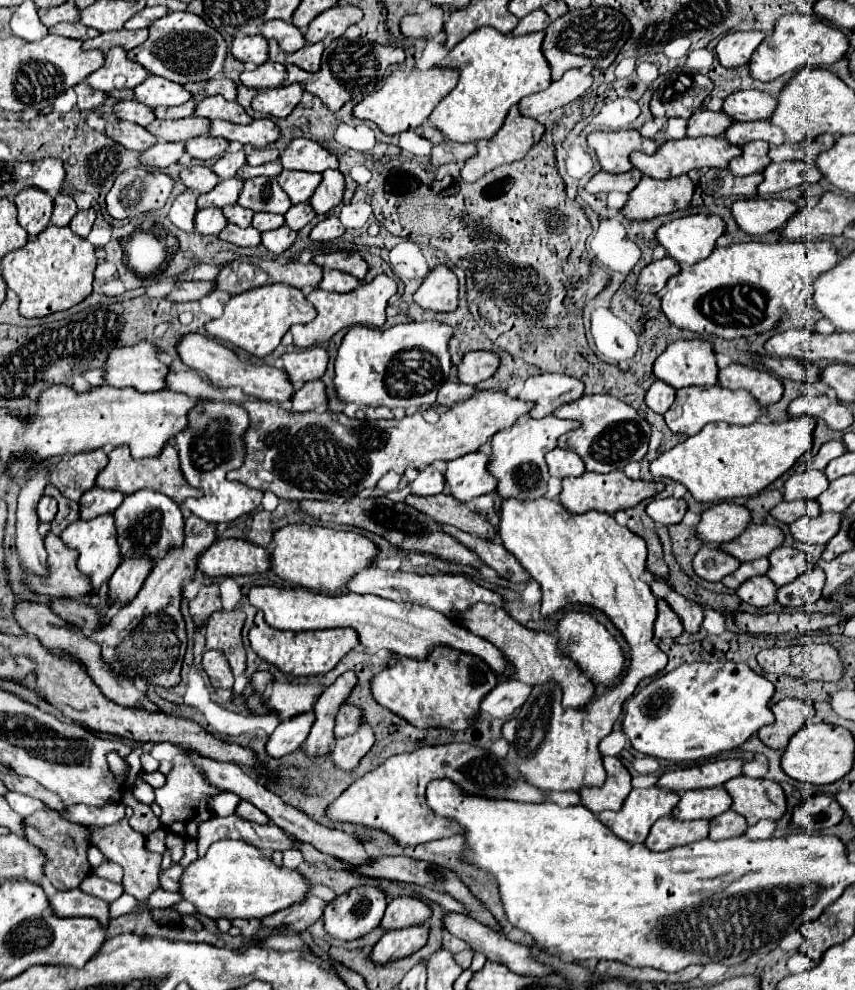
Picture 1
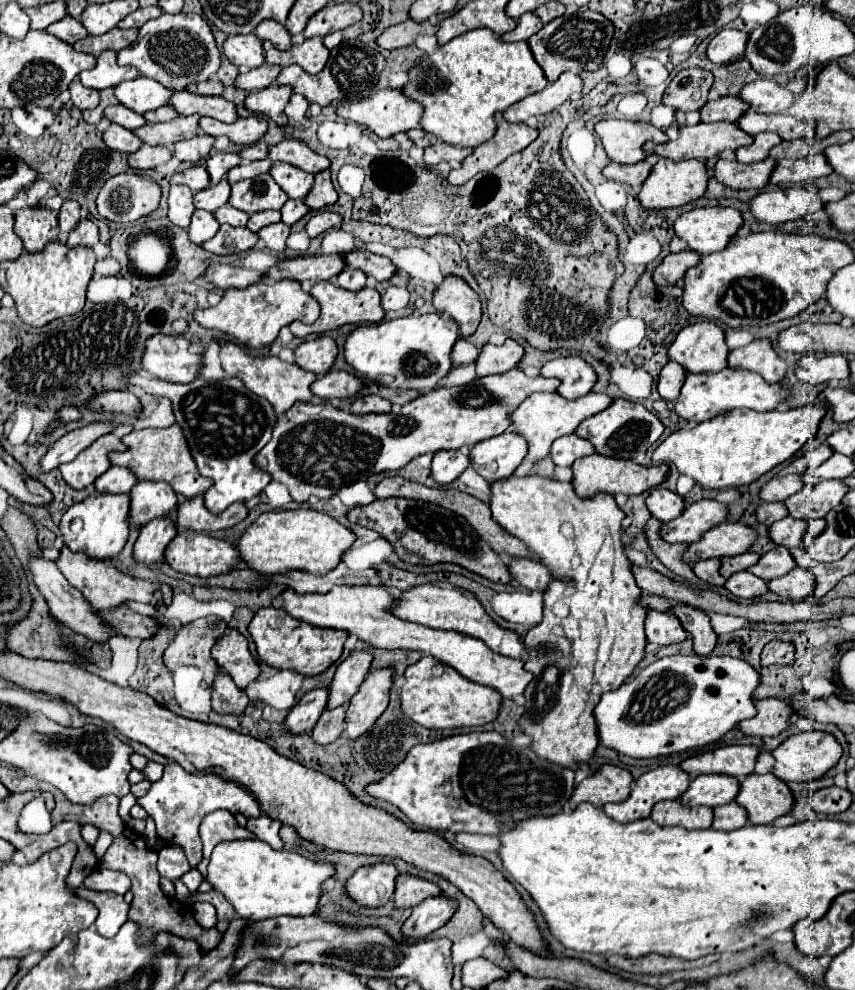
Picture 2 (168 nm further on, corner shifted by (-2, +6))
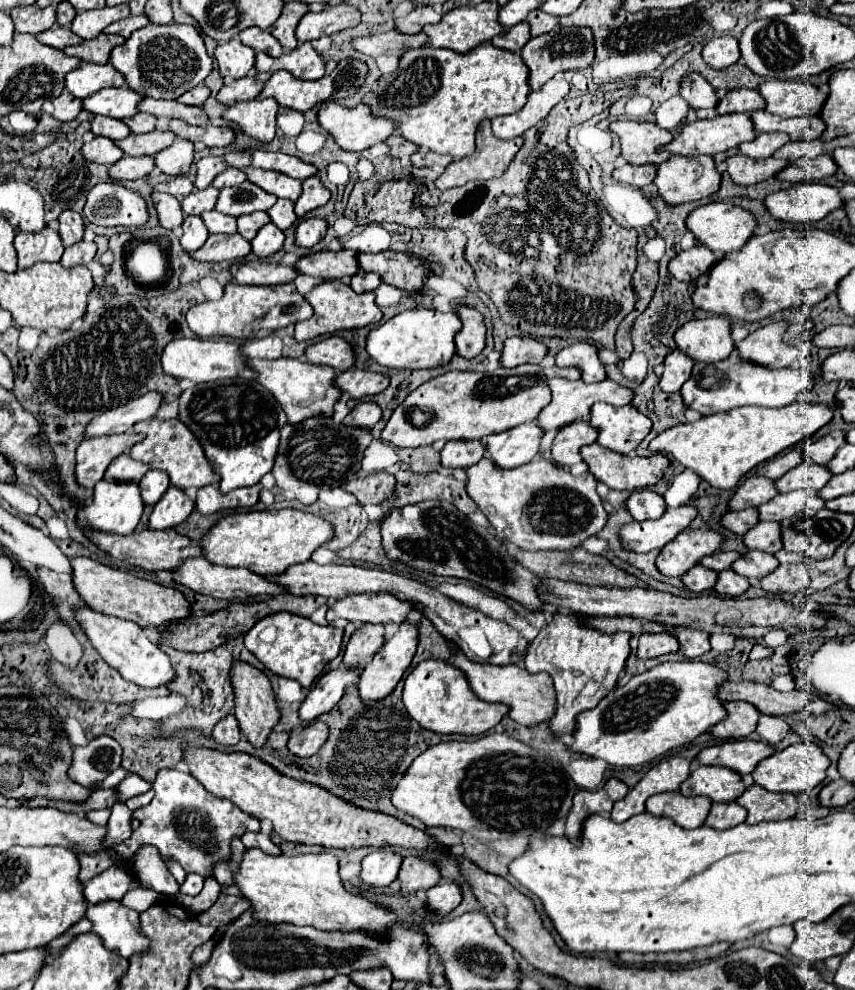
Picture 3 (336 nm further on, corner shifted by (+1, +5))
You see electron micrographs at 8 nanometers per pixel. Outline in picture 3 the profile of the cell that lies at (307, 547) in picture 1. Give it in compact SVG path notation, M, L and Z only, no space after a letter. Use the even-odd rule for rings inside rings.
M285 508L263 512L241 512L223 518L201 540L205 558L219 566L241 566L263 576L281 576L293 564L309 562L313 552L331 542L335 530L321 516Z

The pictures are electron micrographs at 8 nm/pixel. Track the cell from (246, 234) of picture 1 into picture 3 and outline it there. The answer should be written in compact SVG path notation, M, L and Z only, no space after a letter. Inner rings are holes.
M209 234L207 242L191 252L199 262L221 262L221 260L243 260L251 252L251 244L241 234Z

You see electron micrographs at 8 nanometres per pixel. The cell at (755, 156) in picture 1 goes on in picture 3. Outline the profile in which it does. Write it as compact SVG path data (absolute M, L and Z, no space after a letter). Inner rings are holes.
M767 132L767 134L757 134L757 138L753 142L745 142L739 146L739 152L753 158L753 160L761 160L761 158L769 158L777 148L781 148L785 142L789 142L787 134L781 132Z

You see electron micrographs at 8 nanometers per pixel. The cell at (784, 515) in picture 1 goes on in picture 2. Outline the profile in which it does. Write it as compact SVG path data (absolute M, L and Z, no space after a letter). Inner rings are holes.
M760 503L756 509L756 519L764 525L772 525L774 521L780 521L788 515L782 503Z

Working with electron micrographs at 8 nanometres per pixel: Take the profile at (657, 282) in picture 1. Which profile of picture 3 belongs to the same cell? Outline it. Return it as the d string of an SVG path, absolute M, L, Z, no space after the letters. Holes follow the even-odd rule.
M697 244L689 250L683 250L679 252L671 262L669 262L669 274L675 278L675 280L681 280L681 282L691 282L695 280L697 276L705 274L709 270L709 266L715 264L715 256L709 248Z

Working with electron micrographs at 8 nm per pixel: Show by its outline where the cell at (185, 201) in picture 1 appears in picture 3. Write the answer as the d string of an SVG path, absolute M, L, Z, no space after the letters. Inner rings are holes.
M155 192L153 194L153 202L155 202L155 208L157 208L157 214L159 214L159 224L163 228L179 228L185 220L183 216L183 210L181 210L181 204L179 200L173 196L173 194L167 194L167 192Z

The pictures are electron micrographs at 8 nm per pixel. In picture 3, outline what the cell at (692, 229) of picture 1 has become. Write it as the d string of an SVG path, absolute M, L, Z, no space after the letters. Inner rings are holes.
M711 202L711 204L695 208L687 216L685 224L687 224L687 230L695 234L697 242L707 246L717 258L723 258L725 254L739 250L751 238L753 228L757 226L753 214L743 210L741 206L733 206L733 204L727 204L727 202Z

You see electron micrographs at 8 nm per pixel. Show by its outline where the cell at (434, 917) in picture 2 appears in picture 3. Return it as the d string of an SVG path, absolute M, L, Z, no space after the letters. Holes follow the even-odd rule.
M441 880L437 886L427 890L427 906L439 916L451 914L459 906L459 902L461 902L461 890L453 882Z

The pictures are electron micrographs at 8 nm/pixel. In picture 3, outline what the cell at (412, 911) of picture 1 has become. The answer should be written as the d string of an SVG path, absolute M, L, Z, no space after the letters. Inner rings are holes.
M405 858L399 870L399 882L403 892L419 892L437 886L441 880L439 870L431 862L423 862L419 858Z

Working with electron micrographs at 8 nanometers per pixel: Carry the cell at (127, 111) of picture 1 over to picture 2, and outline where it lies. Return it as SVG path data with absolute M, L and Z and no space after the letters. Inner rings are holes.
M124 105L106 107L106 109L104 109L104 117L106 117L108 121L112 121L112 123L118 123L118 125L124 127L124 129L130 129L130 131L134 131L134 129L138 129L138 127L142 127L142 125L146 123L146 119L144 119L142 115L138 115L138 113L130 111L130 109L126 109Z

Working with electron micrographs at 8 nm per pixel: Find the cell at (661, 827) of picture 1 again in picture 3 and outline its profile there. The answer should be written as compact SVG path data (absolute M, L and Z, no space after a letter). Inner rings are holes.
M677 792L655 794L647 800L647 812L653 816L667 816L683 828L697 828L705 824L711 802L701 796L683 796Z

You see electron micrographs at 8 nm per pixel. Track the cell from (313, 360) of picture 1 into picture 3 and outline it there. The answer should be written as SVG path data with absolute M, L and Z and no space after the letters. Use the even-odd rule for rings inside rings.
M327 336L327 338L307 346L305 356L307 356L309 364L331 366L337 374L353 368L353 362L355 362L351 346L339 336Z

